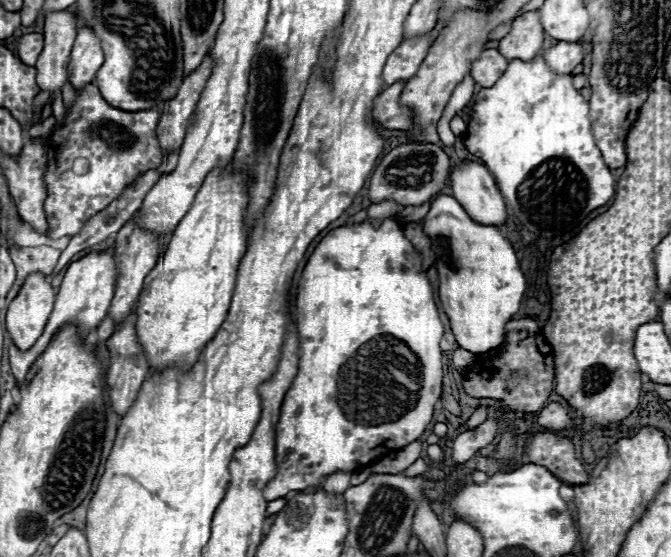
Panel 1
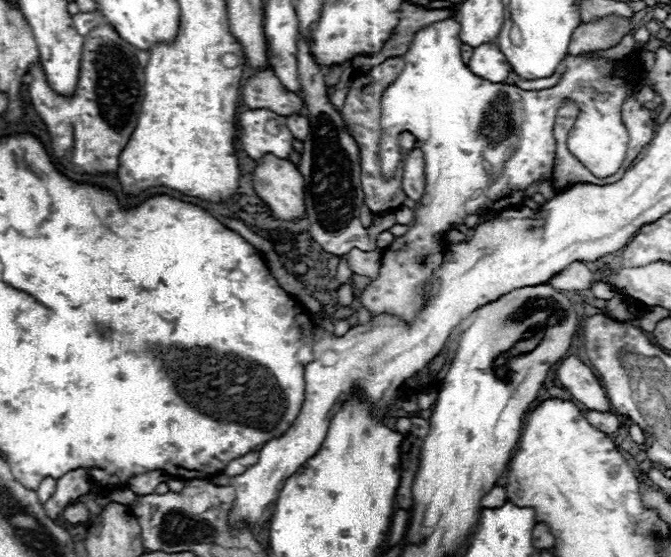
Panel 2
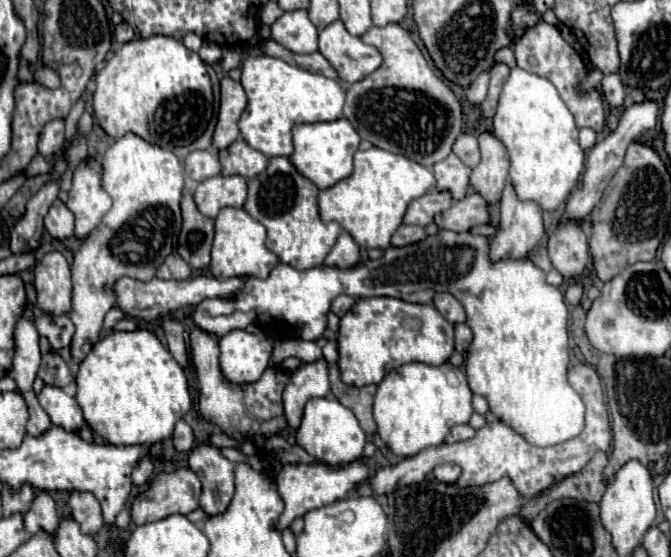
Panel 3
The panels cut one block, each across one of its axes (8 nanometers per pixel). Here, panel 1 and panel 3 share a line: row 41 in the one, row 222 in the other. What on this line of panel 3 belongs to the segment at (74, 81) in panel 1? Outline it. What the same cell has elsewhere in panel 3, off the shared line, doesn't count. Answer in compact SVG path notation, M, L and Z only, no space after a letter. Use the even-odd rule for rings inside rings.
M96 156L84 158L74 174L66 206L76 216L76 236L86 238L110 210L112 198L102 188L102 164Z

